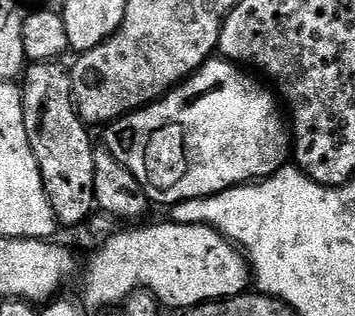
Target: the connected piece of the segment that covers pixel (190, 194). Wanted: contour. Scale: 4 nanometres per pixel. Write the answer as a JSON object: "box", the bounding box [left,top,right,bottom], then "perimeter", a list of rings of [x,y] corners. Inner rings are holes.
{"box":[103,57,290,204],"perimeter":[[[213,57],[163,99],[107,124],[103,128],[103,146],[142,185],[153,204],[206,199],[231,187],[267,179],[289,162],[290,127],[276,108],[277,96],[273,92],[272,96],[259,81],[243,66],[223,57]]]}

